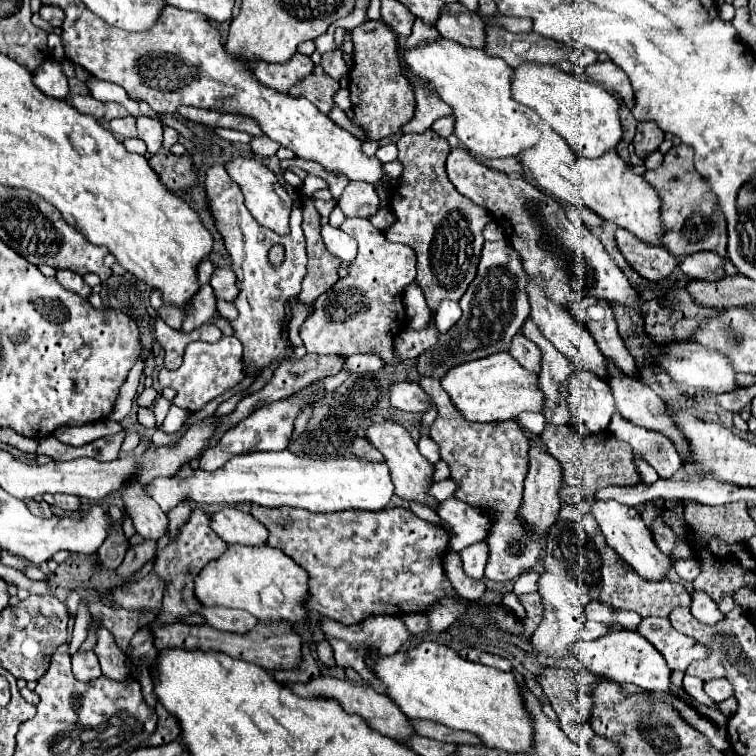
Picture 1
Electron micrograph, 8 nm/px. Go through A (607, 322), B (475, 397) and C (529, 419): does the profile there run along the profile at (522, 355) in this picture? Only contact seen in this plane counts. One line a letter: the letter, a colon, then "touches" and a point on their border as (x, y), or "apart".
A: apart
B: touches (521, 364)
C: apart

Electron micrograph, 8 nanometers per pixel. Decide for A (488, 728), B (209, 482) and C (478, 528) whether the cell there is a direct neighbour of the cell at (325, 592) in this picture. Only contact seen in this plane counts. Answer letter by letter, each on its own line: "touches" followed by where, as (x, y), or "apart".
A: apart
B: touches (319, 512)
C: touches (447, 541)

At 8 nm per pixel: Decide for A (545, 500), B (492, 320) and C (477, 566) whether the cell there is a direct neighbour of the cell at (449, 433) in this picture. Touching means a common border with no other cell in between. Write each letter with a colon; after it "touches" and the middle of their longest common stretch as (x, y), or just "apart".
A: touches (522, 493)
B: touches (430, 376)
C: touches (486, 559)

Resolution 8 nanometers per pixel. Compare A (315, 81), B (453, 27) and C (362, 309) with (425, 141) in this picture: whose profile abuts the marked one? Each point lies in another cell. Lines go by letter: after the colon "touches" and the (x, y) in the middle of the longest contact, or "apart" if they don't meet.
A: apart
B: apart
C: touches (408, 246)

